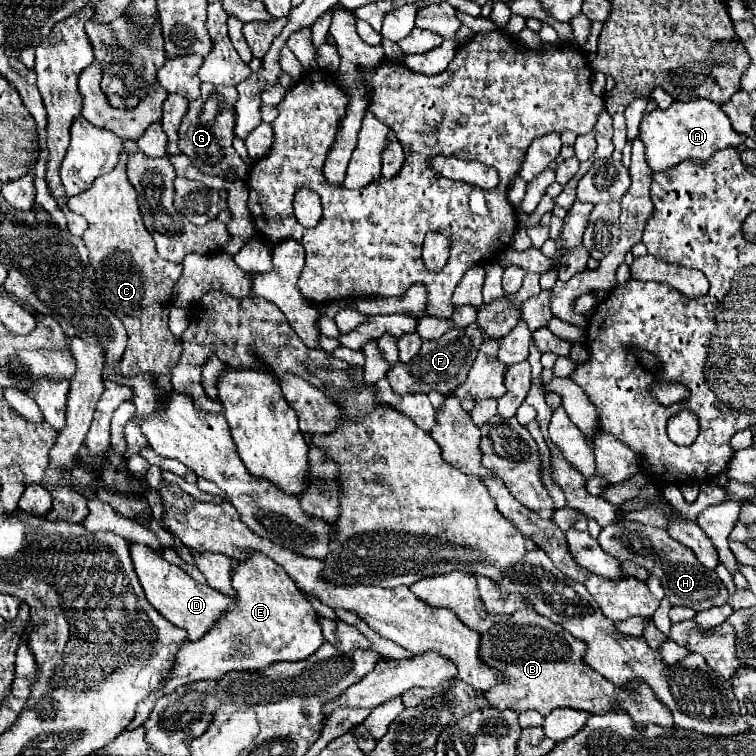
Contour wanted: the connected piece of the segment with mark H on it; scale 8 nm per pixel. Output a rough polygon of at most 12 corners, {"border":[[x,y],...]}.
{"border":[[625,520],[601,528],[619,562],[657,576],[671,604],[699,612],[729,598],[713,570],[663,528]]}

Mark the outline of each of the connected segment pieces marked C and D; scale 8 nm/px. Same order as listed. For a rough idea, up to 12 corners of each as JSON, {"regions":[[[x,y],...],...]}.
{"regions":[[[119,166],[69,208],[105,306],[129,334],[119,372],[169,374],[181,264],[161,260]],[[131,544],[149,604],[203,638],[235,598]]]}

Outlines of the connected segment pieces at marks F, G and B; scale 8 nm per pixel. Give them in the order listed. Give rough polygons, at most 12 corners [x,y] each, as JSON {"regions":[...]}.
{"regions":[[[481,326],[423,342],[387,374],[399,394],[453,392],[485,340]],[[201,84],[179,148],[205,174],[247,180],[235,152],[237,90]],[[533,608],[481,636],[499,710],[561,706],[669,728],[647,682],[615,686],[587,642]]]}

